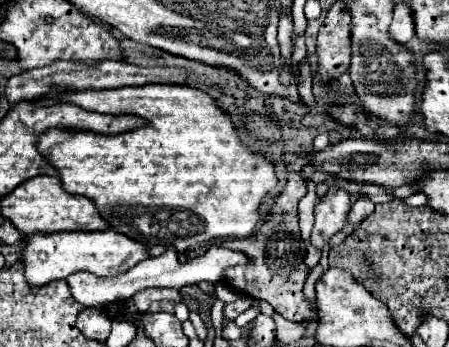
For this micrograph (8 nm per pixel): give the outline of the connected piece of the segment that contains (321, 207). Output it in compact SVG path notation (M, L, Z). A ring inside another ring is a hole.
M331 187L325 197L319 197L315 203L315 225L311 231L311 245L323 249L327 241L349 225L351 195L339 187Z

